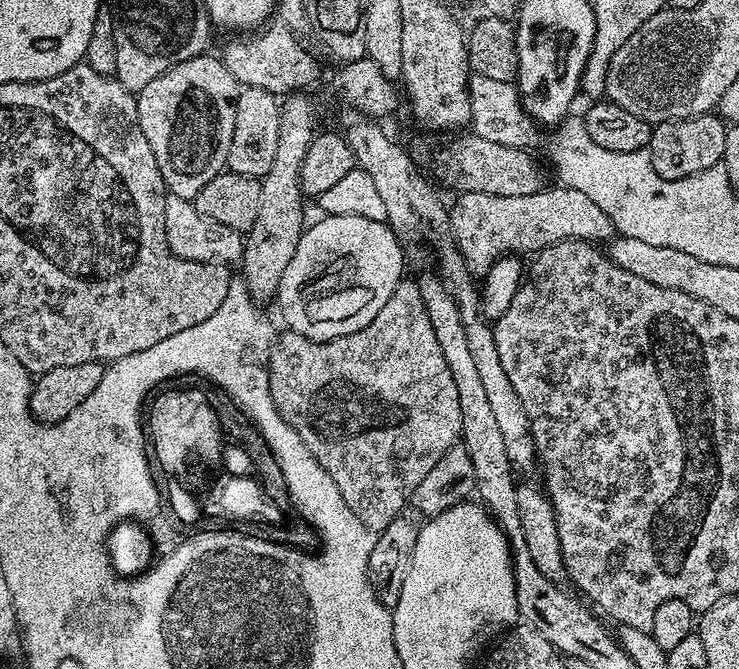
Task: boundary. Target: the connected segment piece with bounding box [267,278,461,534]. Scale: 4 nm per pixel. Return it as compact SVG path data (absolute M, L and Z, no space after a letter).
M401 279L400 285L390 294L390 302L374 314L374 322L362 330L354 330L354 334L339 336L333 340L311 340L302 334L291 330L284 330L284 333L275 337L272 345L272 353L268 355L268 381L270 382L270 394L274 398L274 406L282 414L282 418L296 431L306 442L306 450L314 454L314 458L334 478L334 486L342 498L346 498L346 506L354 510L358 522L366 526L372 533L378 534L390 526L401 515L400 512L411 501L414 490L430 470L434 470L438 458L450 450L450 446L461 439L460 435L460 411L458 410L458 386L454 386L454 377L450 375L450 366L446 366L446 358L442 358L442 350L438 350L438 338L434 338L434 326L430 326L430 318L426 314L426 306L422 302L420 285L415 279Z

